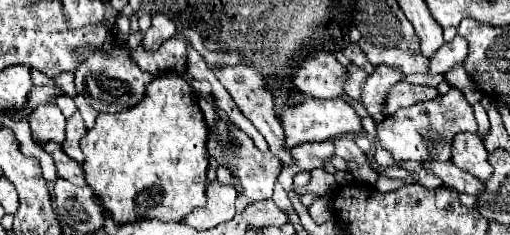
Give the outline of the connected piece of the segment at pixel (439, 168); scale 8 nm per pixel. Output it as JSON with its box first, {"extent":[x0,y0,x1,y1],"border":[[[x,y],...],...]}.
{"extent":[424,161,486,195],"border":[[[430,161],[430,163],[424,163],[424,167],[432,173],[436,173],[444,185],[460,191],[460,193],[468,193],[468,195],[482,195],[486,189],[484,189],[484,181],[476,179],[474,175],[454,167],[452,161],[446,161],[446,163],[436,163],[436,161]]]}

